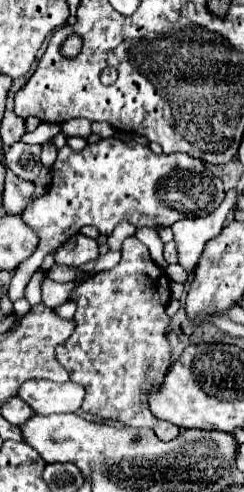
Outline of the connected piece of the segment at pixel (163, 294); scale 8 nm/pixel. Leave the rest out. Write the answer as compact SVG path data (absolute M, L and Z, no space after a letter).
M135 236L123 242L121 262L113 270L105 270L101 274L93 274L75 282L75 288L69 294L69 300L77 304L77 312L73 316L75 330L69 340L65 340L65 344L57 346L57 360L67 368L71 380L85 386L81 410L101 420L123 422L125 426L135 428L149 428L161 440L173 440L179 436L179 426L155 418L147 406L149 382L155 382L155 376L163 376L165 370L171 366L171 346L167 342L169 316L165 312L169 298L171 290L165 270L151 260L147 246Z

